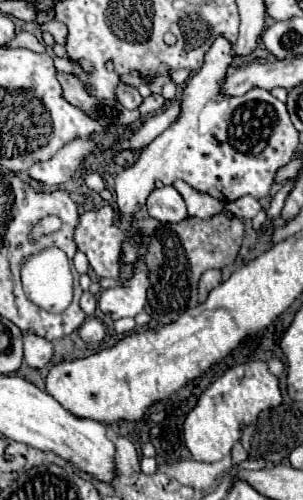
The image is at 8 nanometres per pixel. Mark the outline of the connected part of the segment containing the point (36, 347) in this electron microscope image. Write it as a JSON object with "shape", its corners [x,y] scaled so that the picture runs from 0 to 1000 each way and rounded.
{"shape":[[[83,670],[83,726],[102,738],[142,738],[175,714],[175,690],[122,670]]]}

